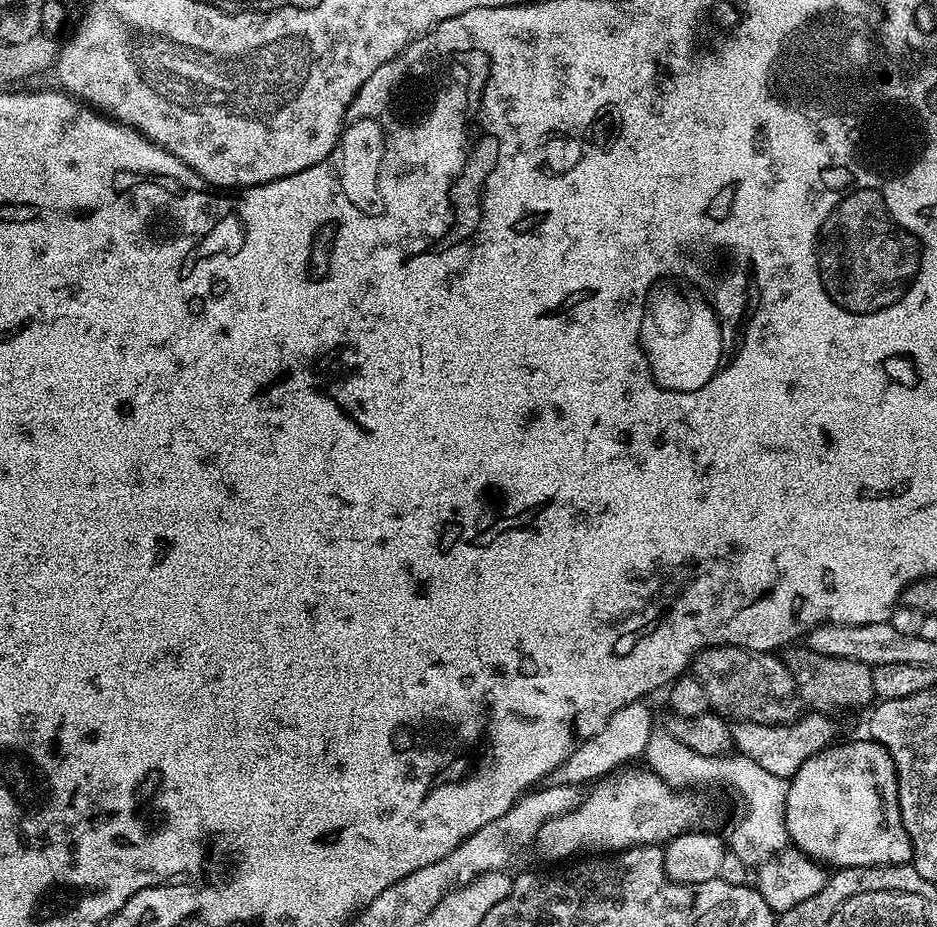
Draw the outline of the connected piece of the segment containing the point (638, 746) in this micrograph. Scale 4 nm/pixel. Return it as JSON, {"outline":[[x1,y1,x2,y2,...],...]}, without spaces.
{"outline":[[637,702,628,704,622,710,615,712,608,725,598,734,594,734,590,739,583,741,576,748,574,754,562,762,552,772,551,783,555,784,575,784,577,786,591,785,593,782,603,781,611,777,617,770,623,769,631,760,640,760,646,750,646,742,650,742,654,725,652,725,652,712,647,708,647,703]]}

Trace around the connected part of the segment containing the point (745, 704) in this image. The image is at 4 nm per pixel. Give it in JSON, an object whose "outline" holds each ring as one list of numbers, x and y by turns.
{"outline":[[705,650,695,657,694,669,700,675,699,687,706,688,708,707,715,715,723,717,729,722,744,721,750,724,791,724,802,712,802,701,796,690,794,678,788,672,788,665,779,655,753,652,740,654,736,661,728,668,724,676,724,656,720,650]]}

